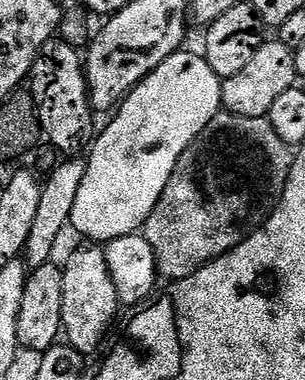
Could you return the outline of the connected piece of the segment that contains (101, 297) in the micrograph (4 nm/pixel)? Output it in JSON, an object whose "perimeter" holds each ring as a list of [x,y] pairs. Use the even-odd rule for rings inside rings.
{"perimeter":[[[97,246],[89,247],[93,248],[73,253],[62,269],[64,274],[62,329],[67,342],[84,356],[91,356],[91,353],[98,350],[118,310],[121,310],[118,291],[104,251]]]}

